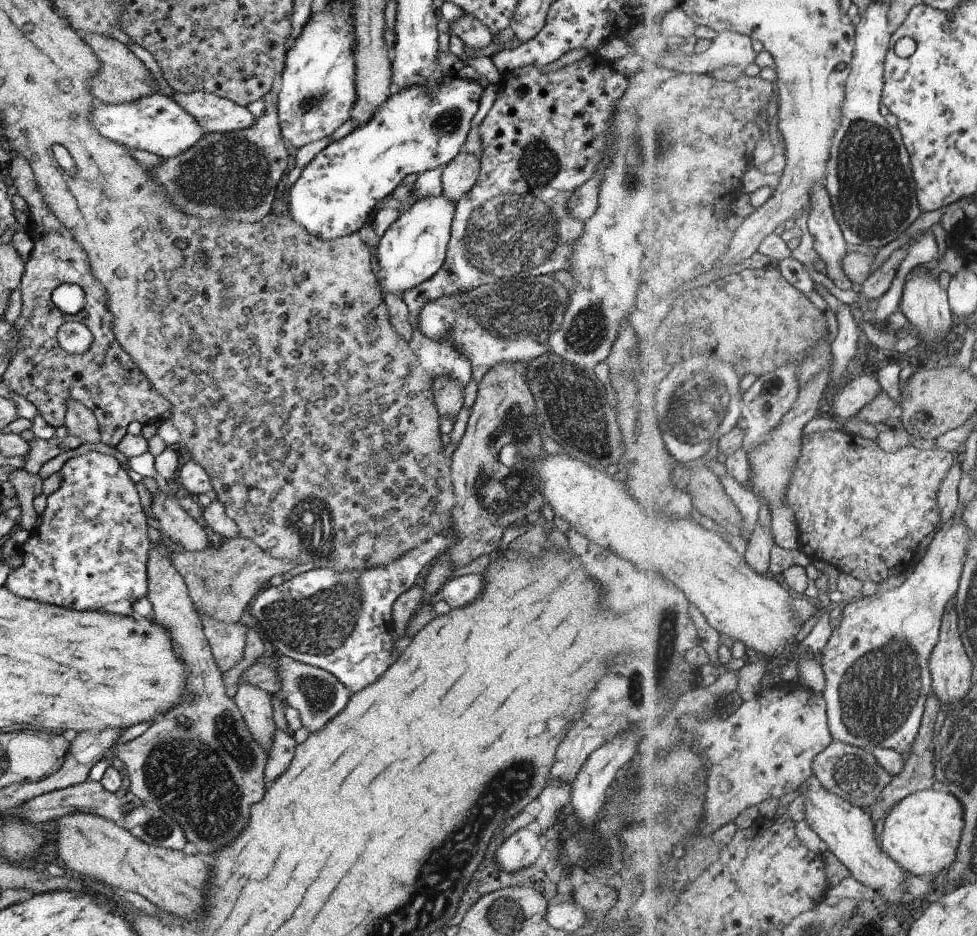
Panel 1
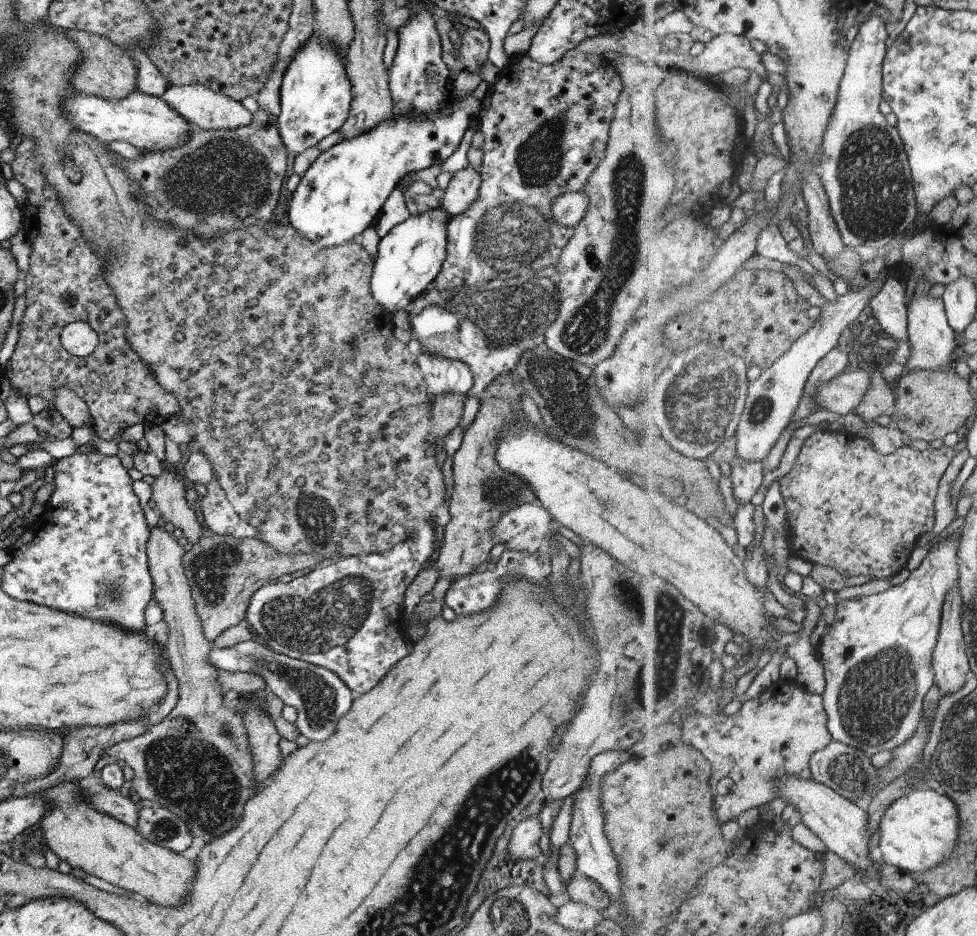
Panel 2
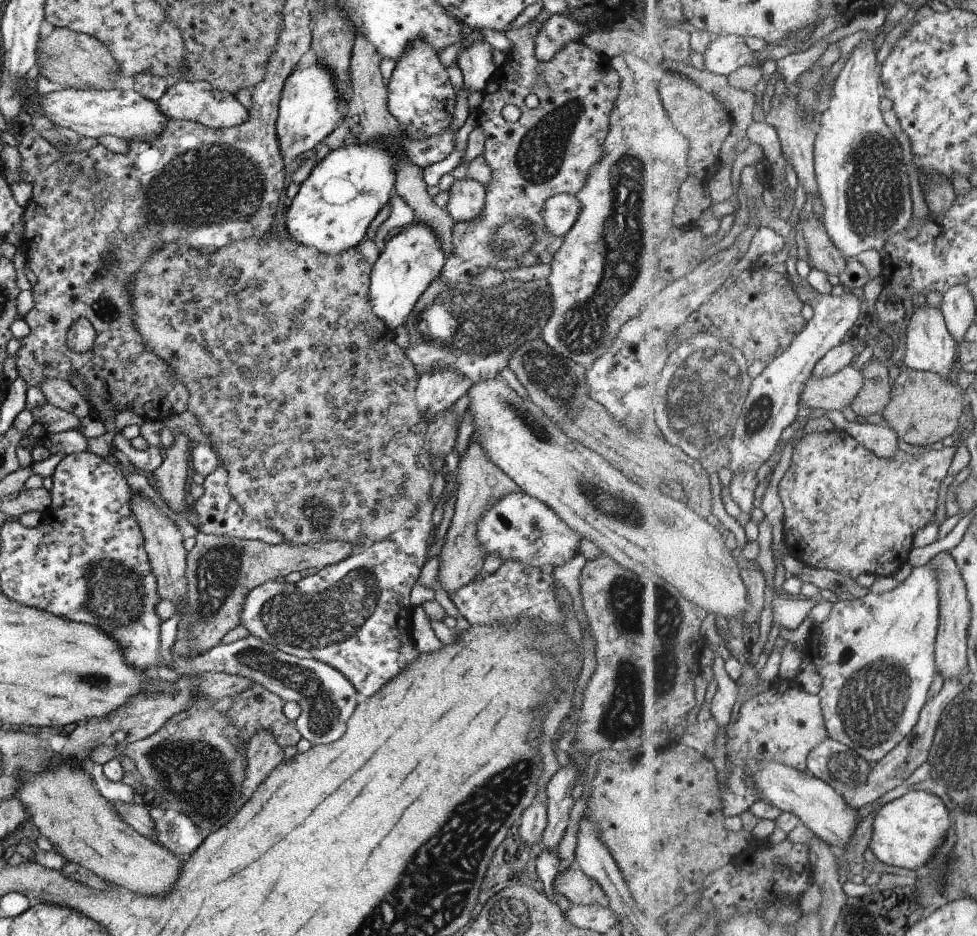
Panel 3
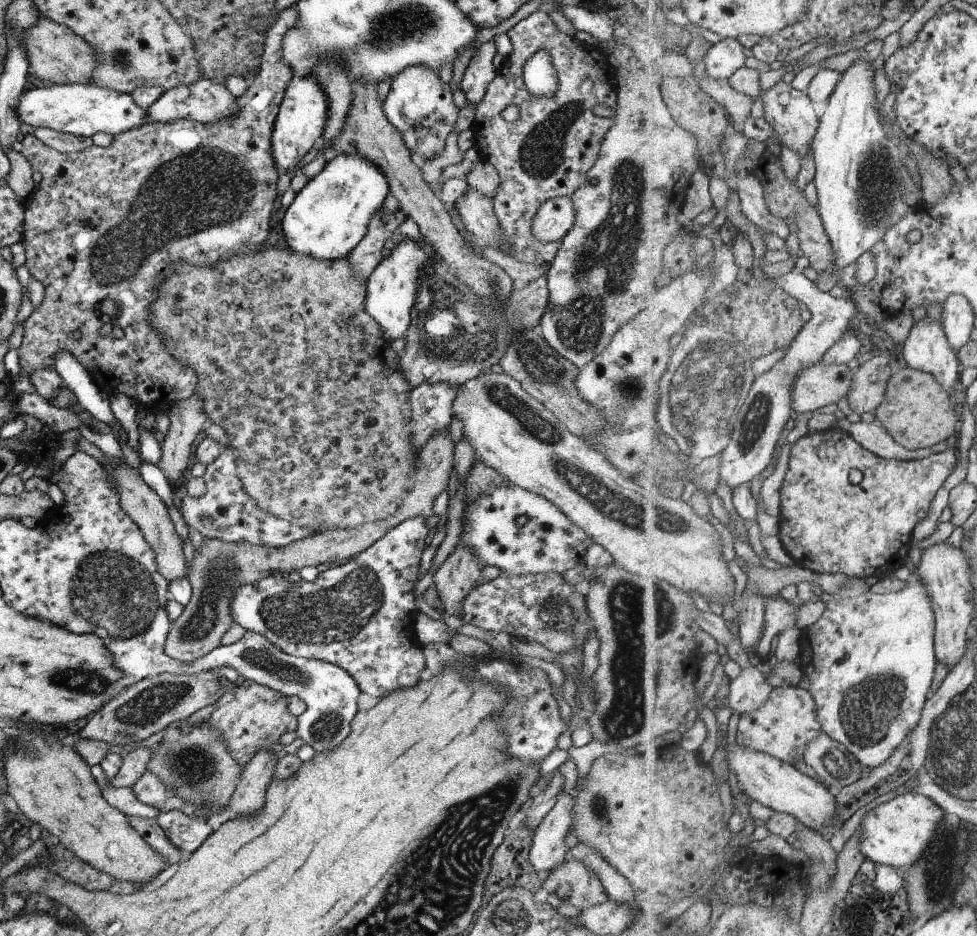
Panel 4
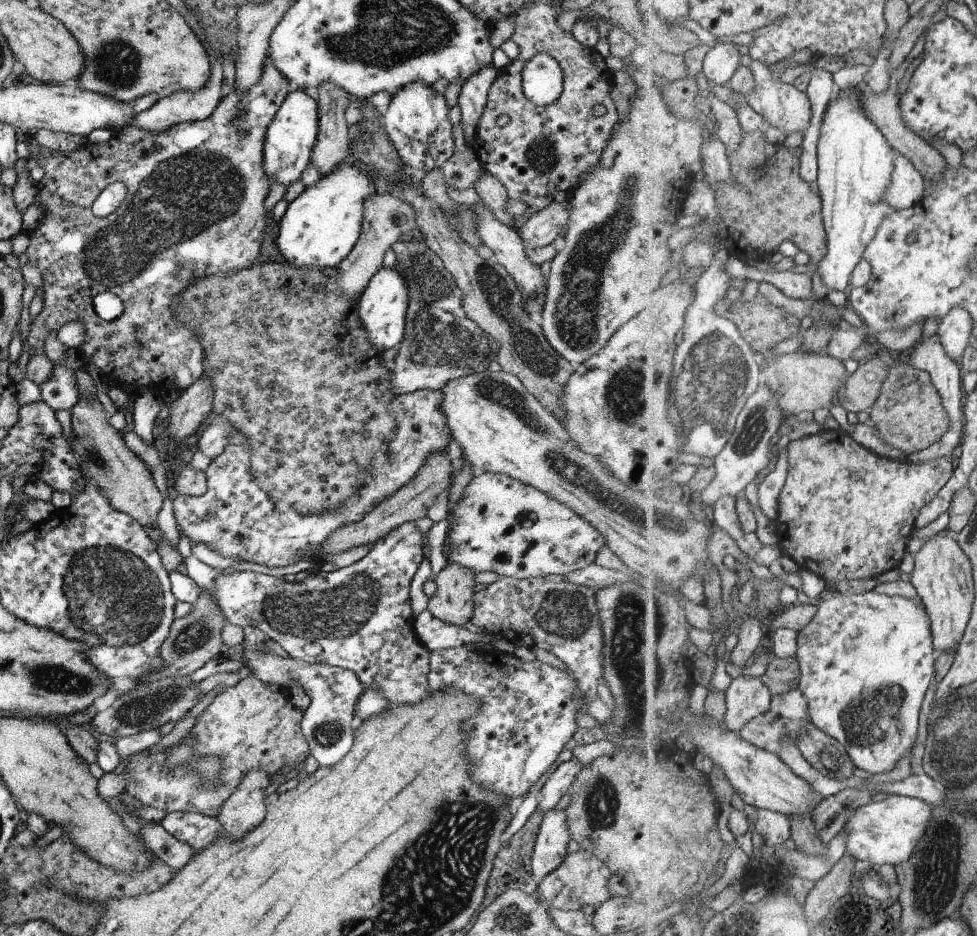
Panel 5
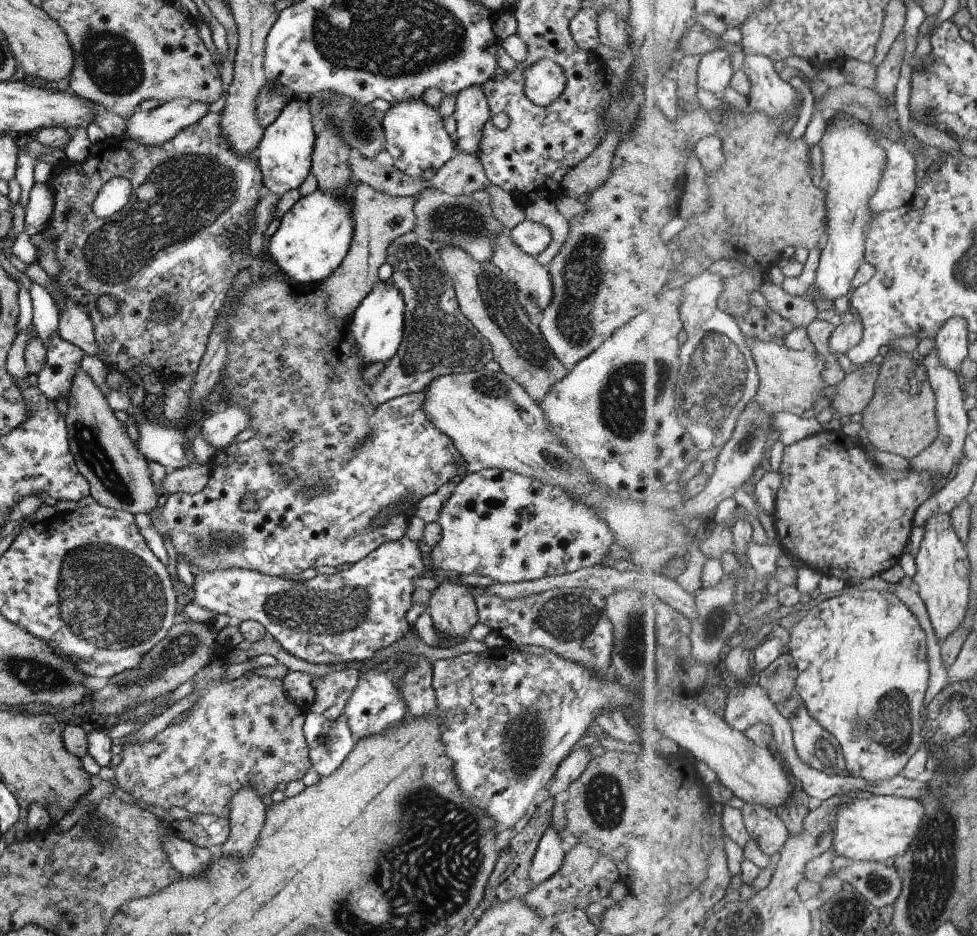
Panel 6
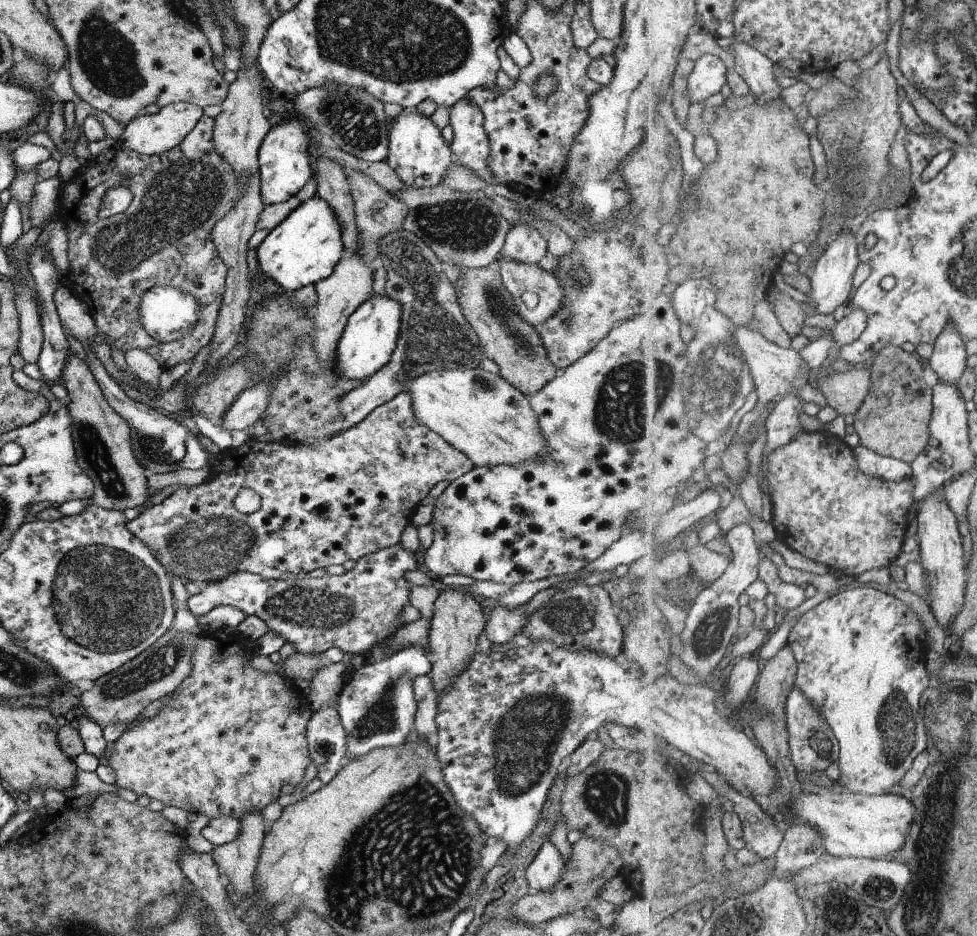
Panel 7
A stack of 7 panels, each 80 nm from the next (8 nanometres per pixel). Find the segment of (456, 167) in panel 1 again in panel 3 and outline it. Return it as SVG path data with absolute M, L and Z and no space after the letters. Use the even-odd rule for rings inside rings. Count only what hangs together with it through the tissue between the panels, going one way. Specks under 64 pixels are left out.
M469 176L454 179L448 188L445 210L454 221L473 220L484 207L484 186Z

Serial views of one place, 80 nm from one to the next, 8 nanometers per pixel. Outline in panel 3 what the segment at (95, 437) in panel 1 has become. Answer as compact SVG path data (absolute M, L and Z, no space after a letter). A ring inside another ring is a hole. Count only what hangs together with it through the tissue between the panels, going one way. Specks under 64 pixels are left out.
M45 379L40 384L40 391L47 403L72 414L75 418L82 419L91 412L88 402L67 381Z

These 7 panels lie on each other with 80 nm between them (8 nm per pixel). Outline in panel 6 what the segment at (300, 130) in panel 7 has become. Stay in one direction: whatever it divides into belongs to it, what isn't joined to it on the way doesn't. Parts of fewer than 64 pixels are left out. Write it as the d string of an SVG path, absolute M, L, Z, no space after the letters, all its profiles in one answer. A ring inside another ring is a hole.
M301 97L301 99L286 101L277 118L264 128L252 152L262 176L264 191L270 190L278 198L288 190L297 189L305 176L310 173L310 156L314 145L316 121L308 98Z

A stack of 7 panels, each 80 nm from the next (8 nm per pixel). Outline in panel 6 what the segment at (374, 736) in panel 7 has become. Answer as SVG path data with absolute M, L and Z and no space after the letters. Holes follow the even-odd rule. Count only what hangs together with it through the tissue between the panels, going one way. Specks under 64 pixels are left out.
M400 661L393 669L387 671L359 672L357 686L352 690L343 709L354 741L380 733L383 729L398 725L403 720L406 706L398 695L396 682L407 669L408 665Z

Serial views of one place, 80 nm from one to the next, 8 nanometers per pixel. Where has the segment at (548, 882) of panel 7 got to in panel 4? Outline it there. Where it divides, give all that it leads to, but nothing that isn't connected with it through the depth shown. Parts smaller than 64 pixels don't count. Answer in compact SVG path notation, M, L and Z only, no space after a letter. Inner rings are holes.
M559 789L556 801L534 830L528 859L539 876L560 866L567 857L565 837L572 822L574 796Z

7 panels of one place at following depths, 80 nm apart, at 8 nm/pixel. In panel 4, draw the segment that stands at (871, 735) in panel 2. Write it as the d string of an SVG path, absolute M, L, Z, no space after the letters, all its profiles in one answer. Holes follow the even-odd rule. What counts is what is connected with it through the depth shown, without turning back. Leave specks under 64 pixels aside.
M917 572L912 573L905 583L906 585L900 591L894 593L877 594L867 591L857 598L834 598L834 600L826 603L827 607L821 618L808 627L807 634L800 637L800 646L802 647L801 666L812 682L807 690L815 699L818 719L824 732L844 744L859 759L862 765L870 767L871 770L887 763L892 758L896 748L916 730L924 714L924 708L928 702L927 694L931 690L931 682L935 678L935 668L937 668L936 612L932 605L932 598L928 593L926 584Z

